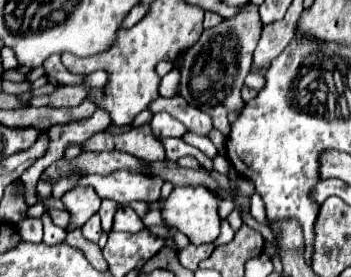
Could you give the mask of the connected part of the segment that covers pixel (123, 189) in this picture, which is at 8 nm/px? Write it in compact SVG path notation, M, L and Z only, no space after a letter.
M112 171L110 175L86 175L84 179L60 179L52 187L52 197L60 199L66 191L74 187L92 187L102 199L112 199L116 203L130 201L158 201L162 179L146 177L132 171Z

